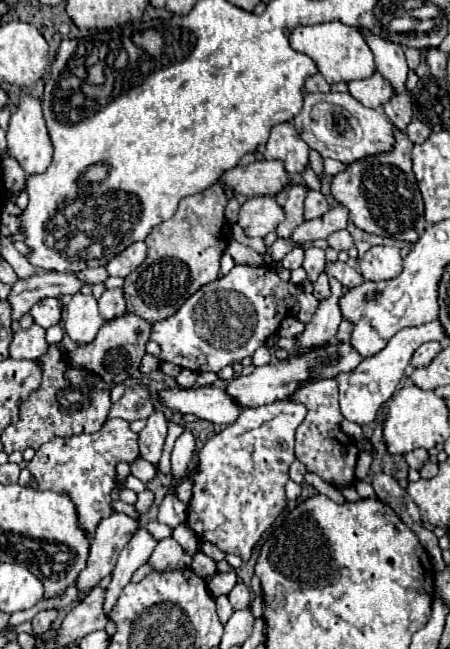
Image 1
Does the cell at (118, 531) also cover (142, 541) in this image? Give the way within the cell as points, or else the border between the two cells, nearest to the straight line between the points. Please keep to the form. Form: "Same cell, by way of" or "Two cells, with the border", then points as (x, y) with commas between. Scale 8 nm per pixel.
Two cells, with the border (110, 577), (122, 549), (138, 532), (138, 529), (141, 529), (143, 524)

